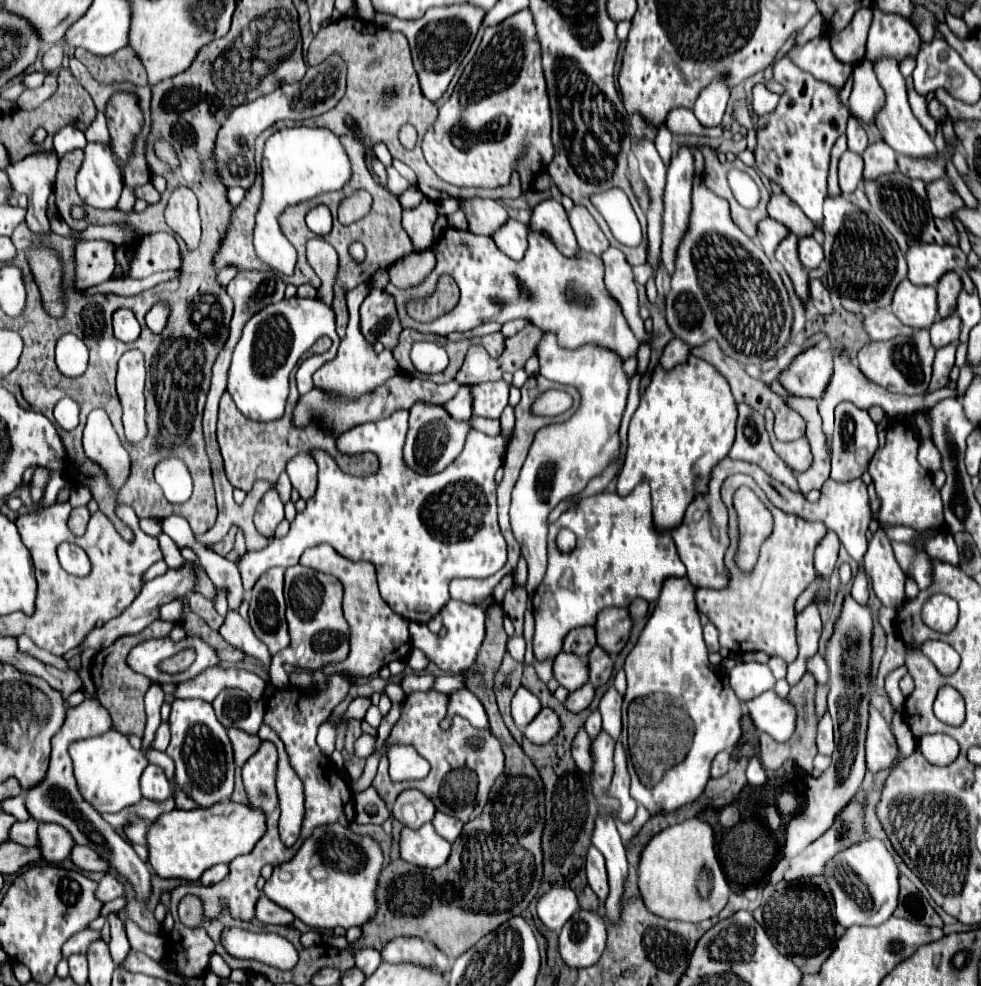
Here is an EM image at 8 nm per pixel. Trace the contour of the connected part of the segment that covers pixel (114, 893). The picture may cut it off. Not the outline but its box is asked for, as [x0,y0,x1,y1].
[96,874,124,902]

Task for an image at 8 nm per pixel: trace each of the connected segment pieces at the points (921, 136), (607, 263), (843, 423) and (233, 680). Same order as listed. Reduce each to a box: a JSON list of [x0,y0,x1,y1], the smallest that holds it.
[[874,58,938,158],[602,248,652,342],[830,402,878,482],[174,668,264,703]]

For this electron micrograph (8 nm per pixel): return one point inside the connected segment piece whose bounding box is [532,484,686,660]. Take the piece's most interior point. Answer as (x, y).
(620, 556)

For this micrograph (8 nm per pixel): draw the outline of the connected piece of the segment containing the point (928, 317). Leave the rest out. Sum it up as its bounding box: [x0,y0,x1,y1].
[892,280,936,328]

